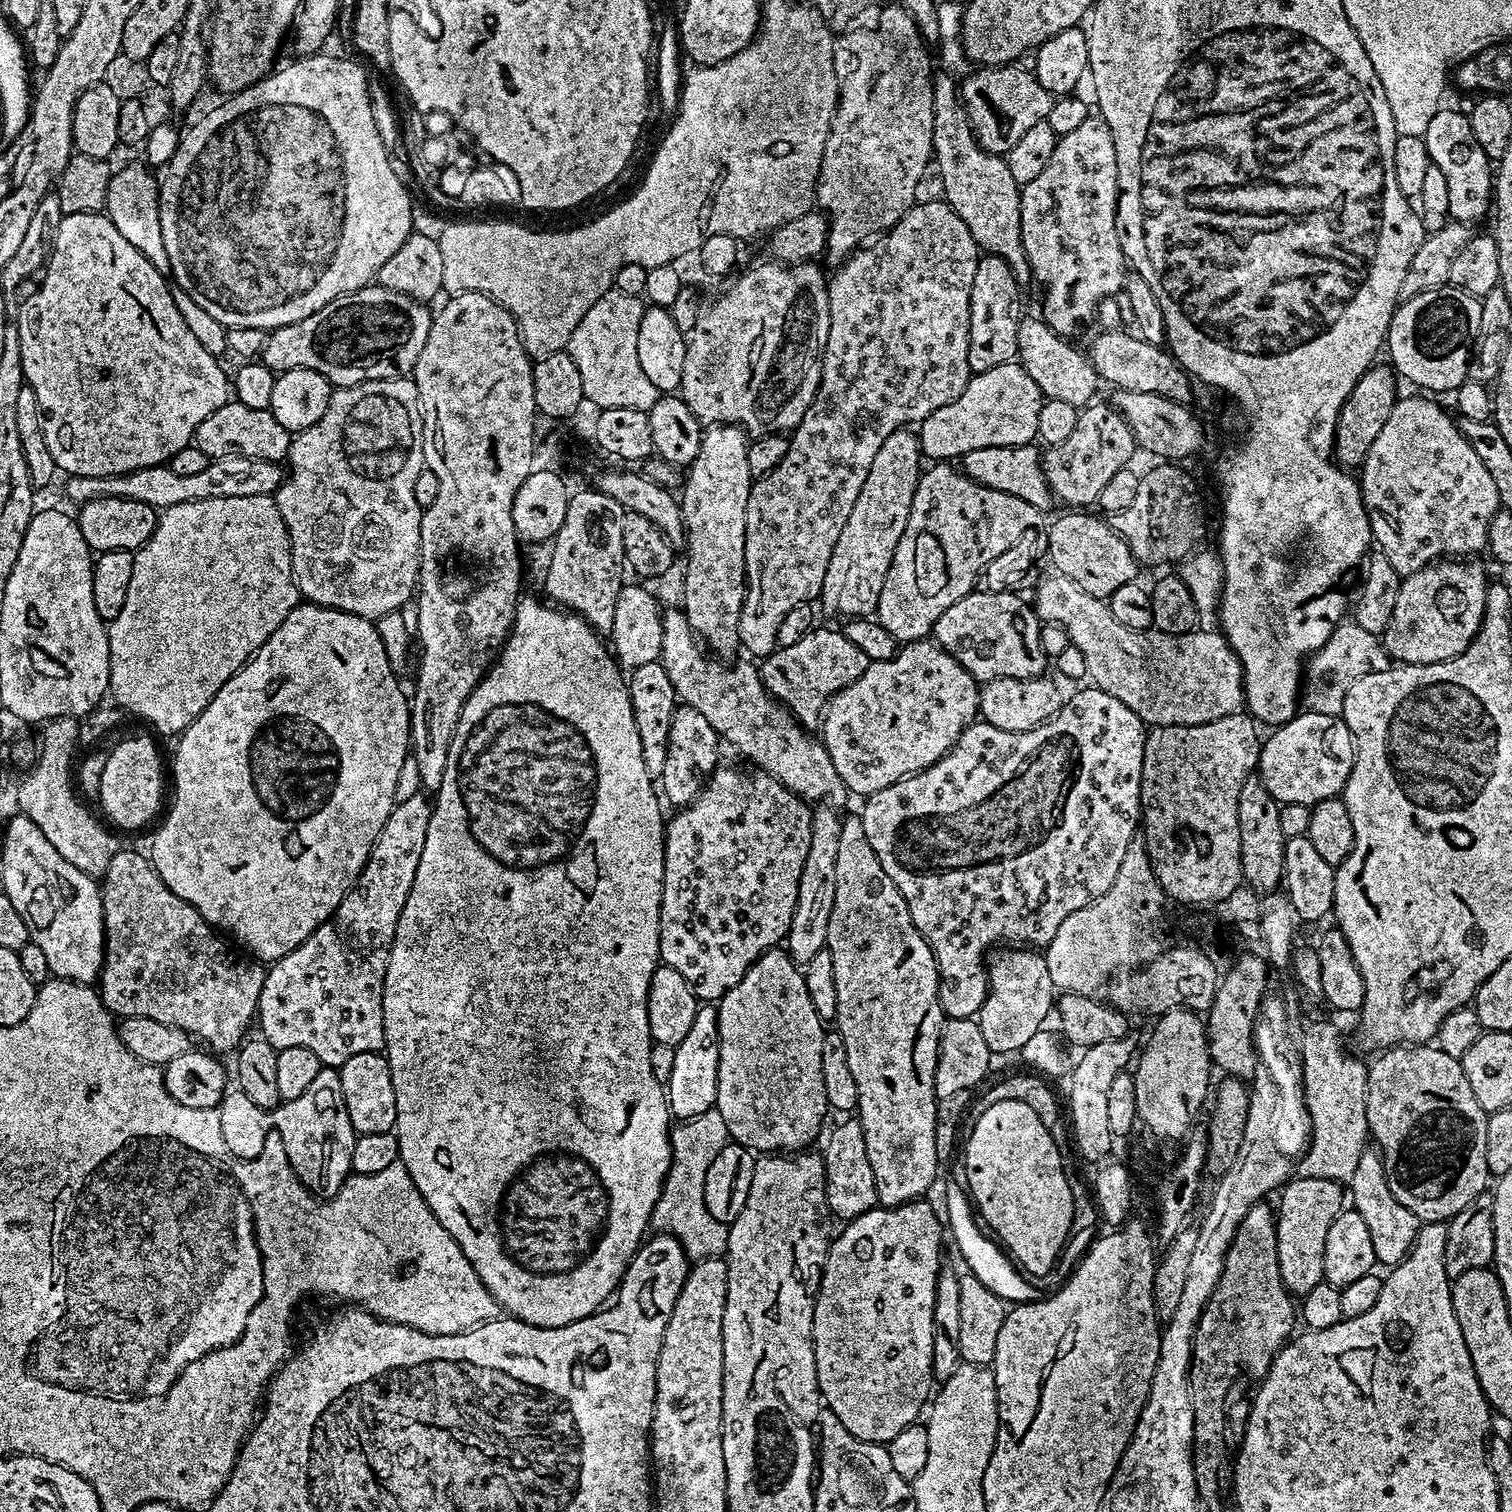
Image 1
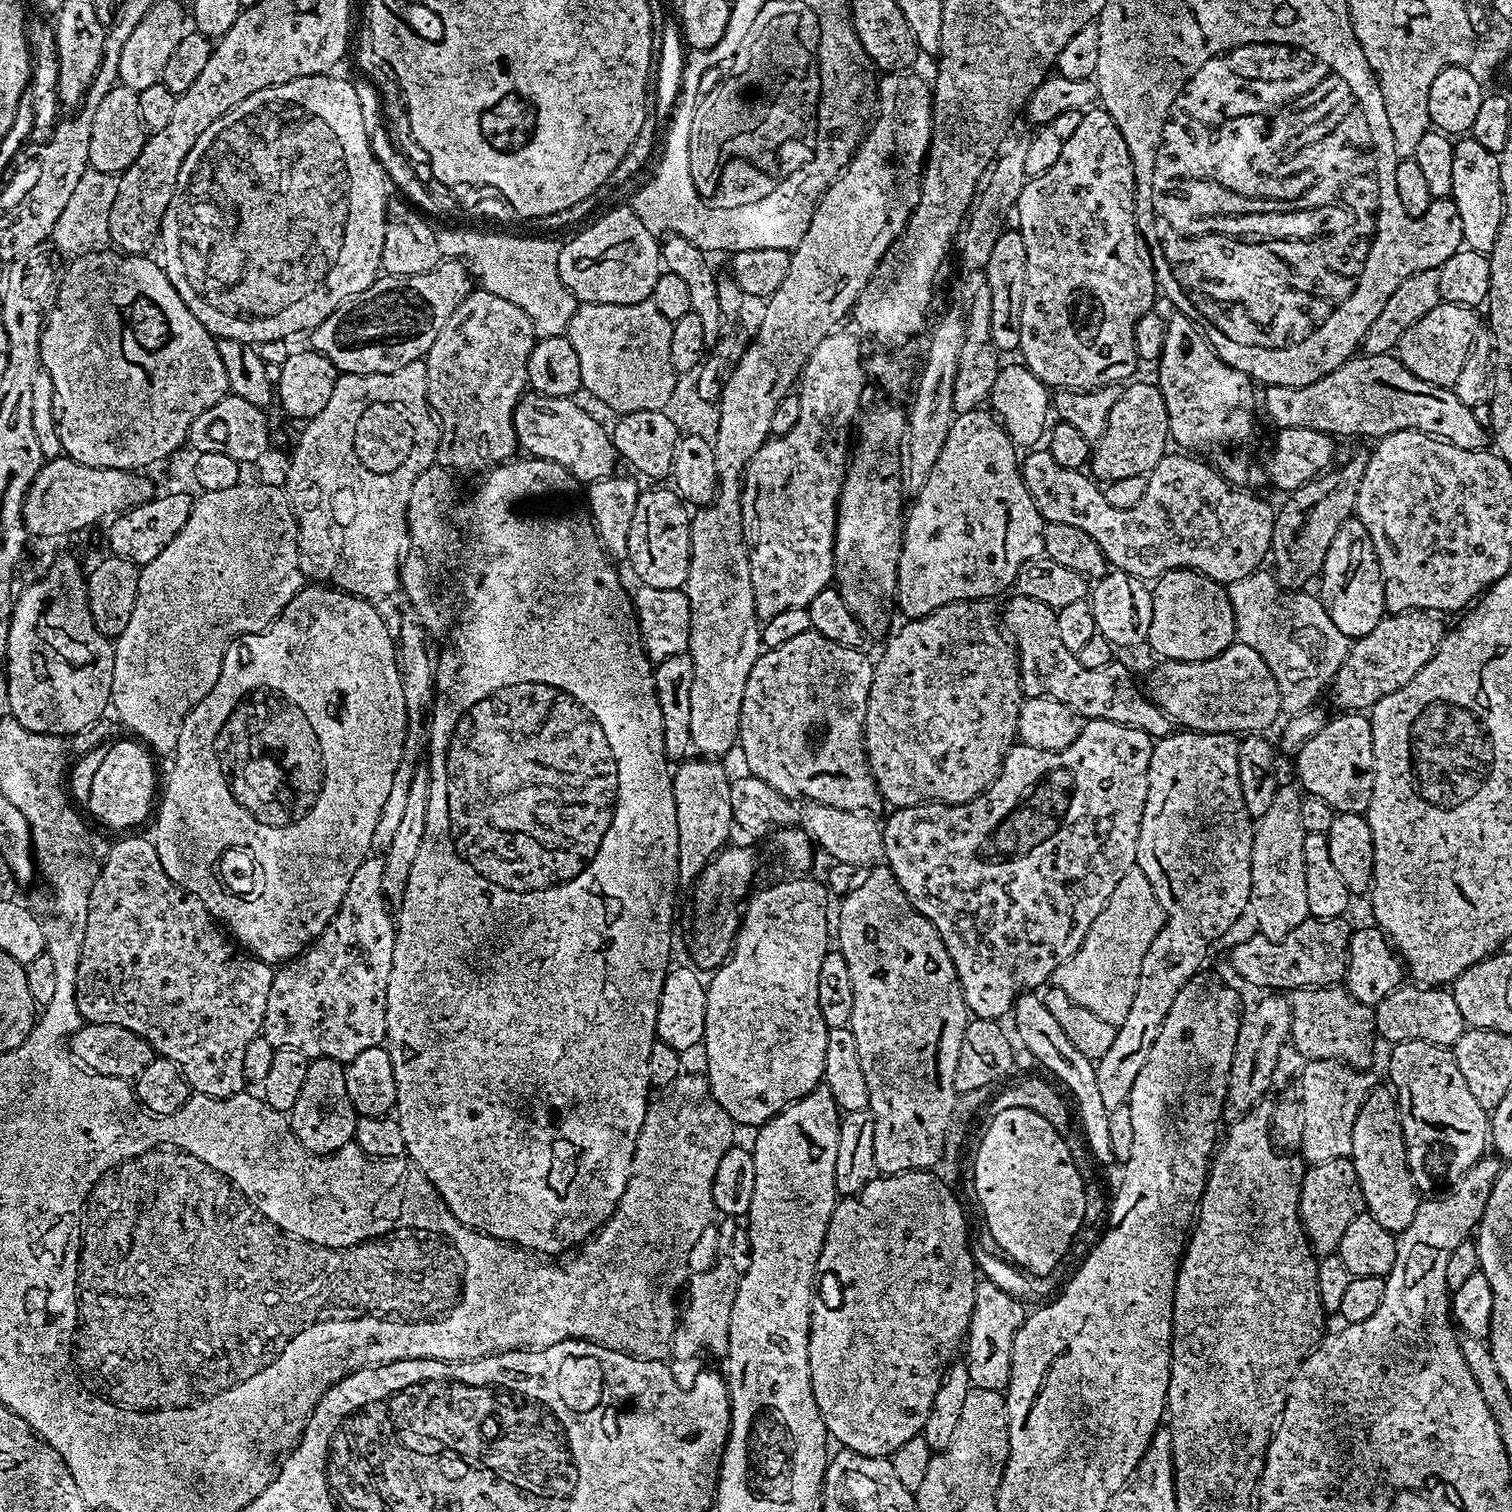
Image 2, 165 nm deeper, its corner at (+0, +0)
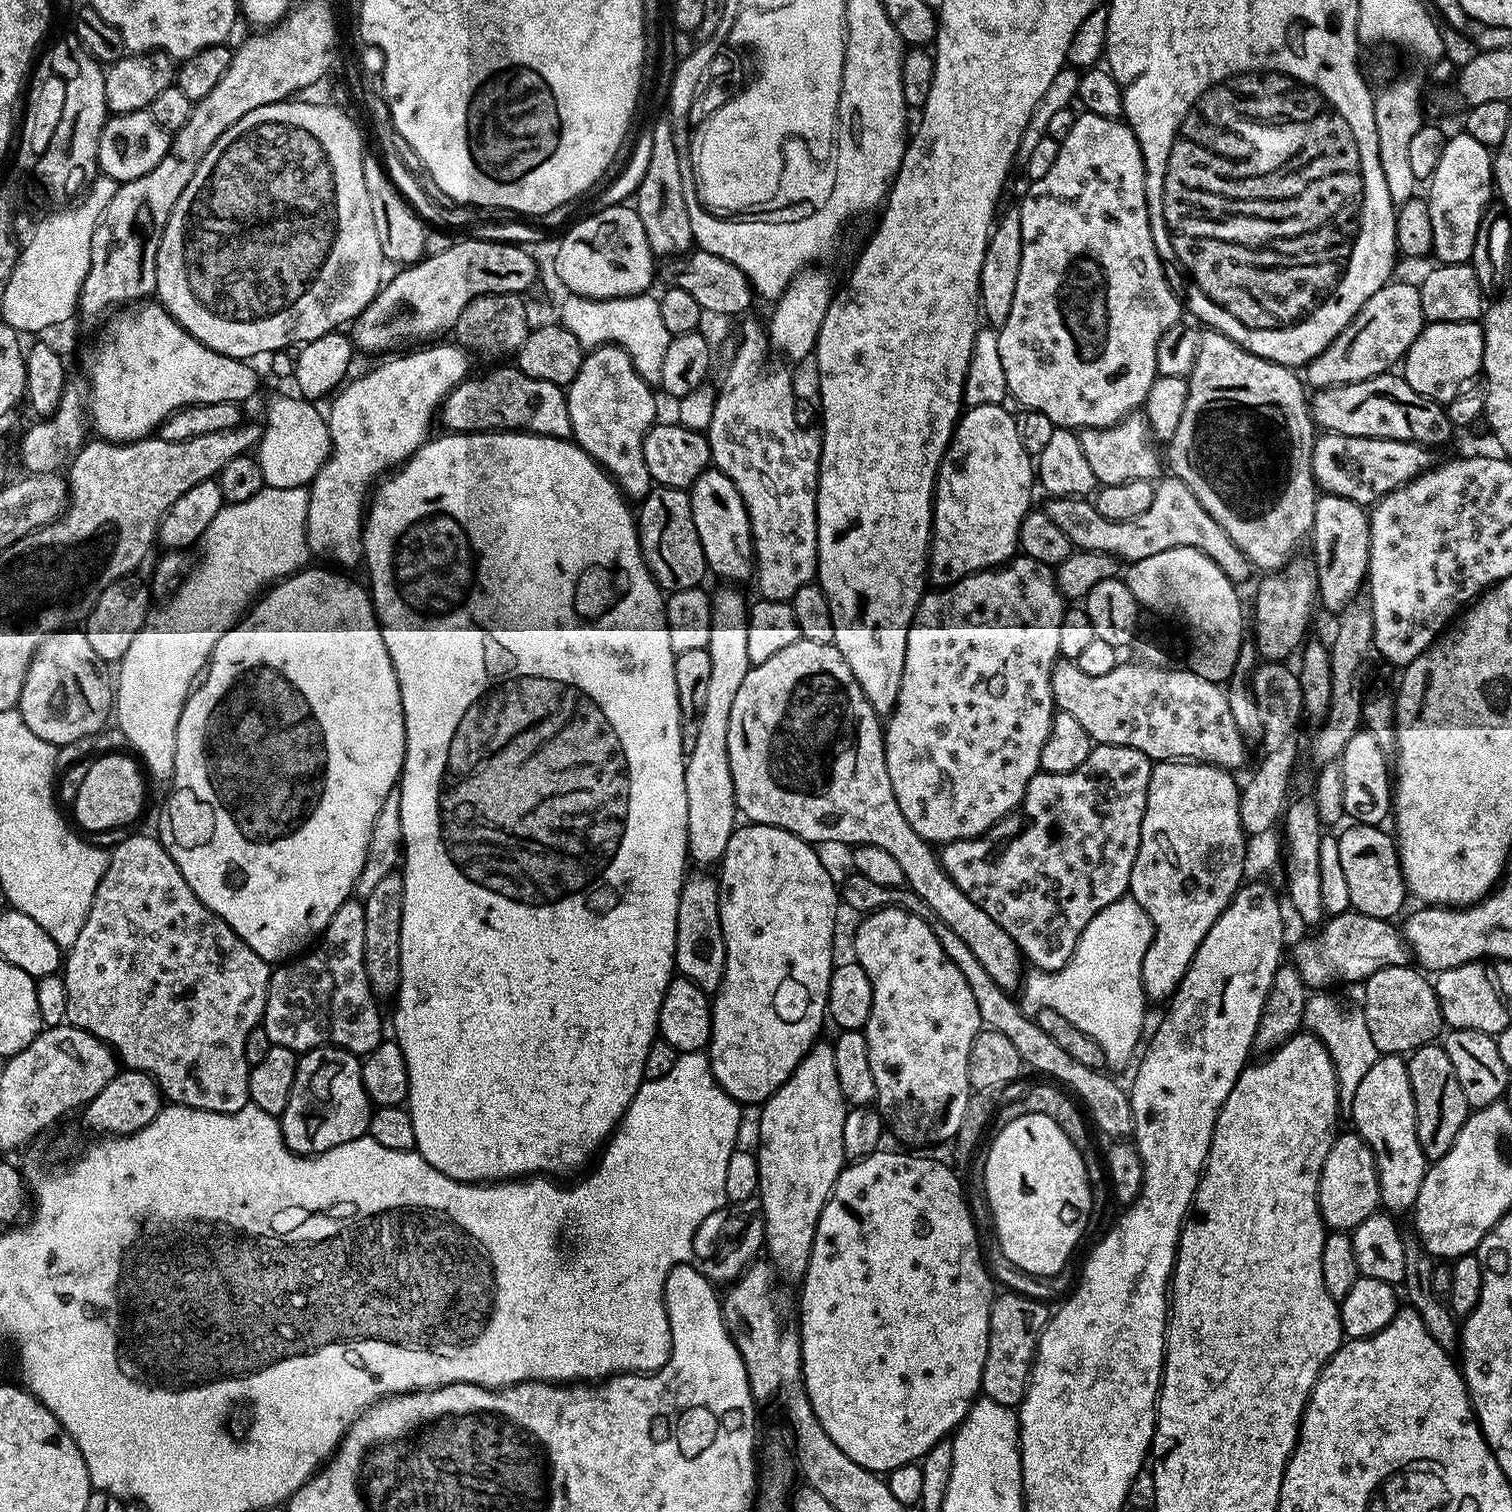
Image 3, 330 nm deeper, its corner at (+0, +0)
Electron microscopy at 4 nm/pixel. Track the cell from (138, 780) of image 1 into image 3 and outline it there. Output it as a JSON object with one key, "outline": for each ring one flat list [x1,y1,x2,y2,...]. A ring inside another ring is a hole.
{"outline":[[128,754,97,755,92,760,96,761,85,770,76,788,76,820,85,828,85,833,108,832,111,828,120,828,143,810,145,773,131,755,124,755]]}

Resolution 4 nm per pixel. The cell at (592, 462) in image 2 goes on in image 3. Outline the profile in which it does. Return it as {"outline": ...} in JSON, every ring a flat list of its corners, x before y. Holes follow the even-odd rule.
{"outline":[[515,366,492,368,481,376,469,375,467,380,456,386,444,399,438,409,438,420,445,424,449,433,457,432,529,432,535,436,549,436,559,440,569,439,572,435,570,410,565,389,554,382,542,382,542,378,530,378,530,374]]}

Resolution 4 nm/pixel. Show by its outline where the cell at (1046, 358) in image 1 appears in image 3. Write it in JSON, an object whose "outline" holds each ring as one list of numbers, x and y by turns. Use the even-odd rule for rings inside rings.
{"outline":[[1134,411,1126,419,1119,420,1109,428,1079,429,1078,435,1082,454,1086,454,1086,462,1089,463,1090,470,1094,470,1097,485,1117,484,1131,480,1155,481,1161,475,1162,456,1161,453,1160,456,1156,453,1157,445,1150,439,1150,425,1143,411]]}

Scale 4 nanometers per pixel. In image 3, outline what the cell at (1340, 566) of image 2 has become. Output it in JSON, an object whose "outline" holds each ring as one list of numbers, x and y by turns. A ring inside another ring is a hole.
{"outline":[[1324,494,1316,501,1314,526,1310,533,1311,559,1316,566,1318,600,1335,614,1343,613,1357,599,1368,578,1370,554,1369,513,1350,498]]}

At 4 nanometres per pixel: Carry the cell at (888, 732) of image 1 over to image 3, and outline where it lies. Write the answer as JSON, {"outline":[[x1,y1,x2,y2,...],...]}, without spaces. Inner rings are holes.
{"outline":[[1023,554,999,568,975,572,973,576,962,578,957,584,925,591,924,597,920,599,920,607,916,610,916,618,910,626,910,634,906,638,906,666,902,672,902,686,898,690,894,710,883,725,886,770,890,770,894,798,898,798,902,814,906,814,906,822,914,826,922,839,940,846,952,840,970,840,974,836,985,835,993,824,1019,809,1028,790,1028,783,1041,771,1042,750,1046,746,1046,740,1050,738,1054,715,1052,671,1056,669,1057,660,1061,659,1059,642,1065,611,1066,601,1056,584,1055,571,1049,565]]}

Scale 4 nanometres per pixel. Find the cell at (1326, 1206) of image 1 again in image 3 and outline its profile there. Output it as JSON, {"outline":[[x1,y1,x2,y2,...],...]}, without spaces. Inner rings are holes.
{"outline":[[1354,1130,1341,1131,1336,1141,1330,1146,1330,1154,1326,1154,1326,1162,1322,1166,1322,1174,1318,1182,1318,1202,1325,1225,1338,1232,1351,1233,1370,1214,1381,1207,1380,1183,1376,1159,1370,1146]]}

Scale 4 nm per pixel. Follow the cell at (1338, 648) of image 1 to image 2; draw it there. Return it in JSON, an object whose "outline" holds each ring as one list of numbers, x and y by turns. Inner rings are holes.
{"outline":[[1257,570,1246,574,1238,582,1227,585,1228,601,1232,613,1236,615,1236,640,1250,646,1250,650,1258,650,1262,654,1262,662,1270,666,1270,674,1274,674,1274,682,1278,682,1280,710,1285,717,1298,714,1302,710,1313,707,1320,695,1329,691,1332,679,1338,674,1342,662,1350,647,1350,637,1342,634,1338,626,1330,618,1330,614,1322,606,1319,595,1308,593,1308,590,1289,590,1276,583,1271,571]]}

